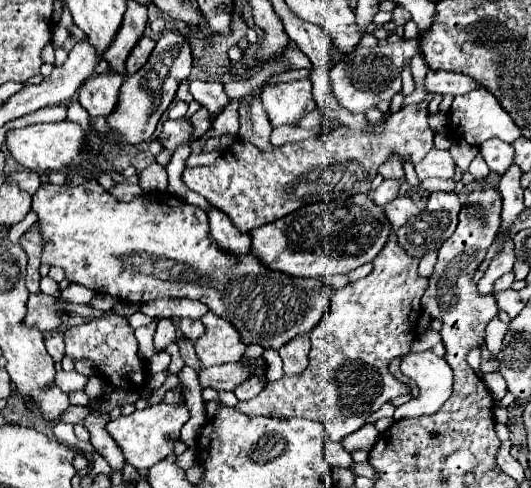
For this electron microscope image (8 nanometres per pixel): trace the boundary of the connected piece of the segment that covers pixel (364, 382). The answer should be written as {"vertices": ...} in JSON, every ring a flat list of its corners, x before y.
{"vertices":[[392,237,380,255,374,259,374,271,360,281,348,283,338,289,332,297,330,311,310,333,310,363,302,375,282,377,280,381,268,383,260,395,250,401,240,401,236,409,246,415,270,415,270,417,302,417,320,421,326,429,326,435,332,441,340,441,342,437,358,431,368,415,376,413,386,401,410,393,410,387,396,381,388,371,392,359,410,353,410,347,416,339,416,325,420,319,420,299,428,287,428,279,422,279,416,271,418,261,404,255,404,249]]}

